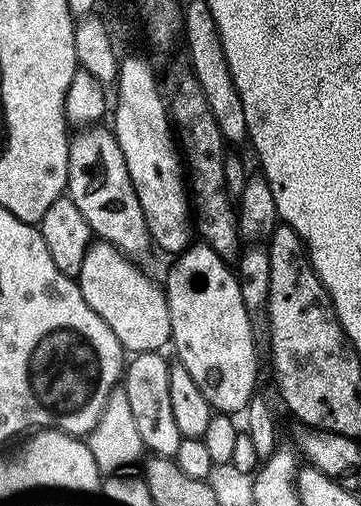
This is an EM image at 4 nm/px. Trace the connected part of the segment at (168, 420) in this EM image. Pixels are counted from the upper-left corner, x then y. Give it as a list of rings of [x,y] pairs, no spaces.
[[[140,351],[135,359],[126,364],[121,376],[121,389],[129,401],[129,409],[133,412],[133,422],[137,425],[137,433],[141,433],[144,448],[152,456],[173,457],[179,448],[180,433],[177,421],[174,420],[173,406],[170,401],[170,369],[166,354],[157,351]]]

